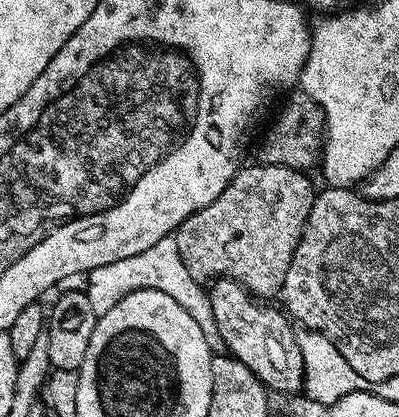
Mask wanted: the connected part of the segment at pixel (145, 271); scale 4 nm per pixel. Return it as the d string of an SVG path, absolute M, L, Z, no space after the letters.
M174 238L161 239L152 245L152 249L144 249L144 253L136 253L136 257L124 257L120 261L112 261L112 265L100 265L88 273L90 279L84 284L88 301L92 301L92 309L96 314L108 313L108 309L115 307L121 299L128 297L128 293L140 289L156 289L160 293L168 293L176 305L188 309L192 321L200 325L208 345L212 349L222 347L222 338L216 329L216 321L212 317L210 296L204 290L203 284L188 273L184 261L180 261L180 249L176 249Z

